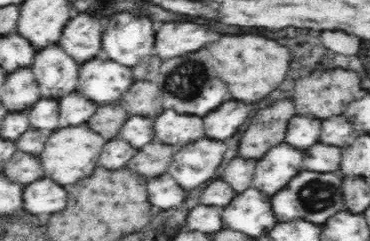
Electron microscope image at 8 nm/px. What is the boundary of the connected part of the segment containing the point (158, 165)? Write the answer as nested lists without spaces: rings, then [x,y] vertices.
[[[147,144],[145,148],[141,148],[137,152],[135,158],[129,160],[129,168],[133,172],[139,172],[143,176],[159,176],[167,172],[167,164],[171,160],[171,156],[175,154],[173,146],[165,146],[165,144]]]

